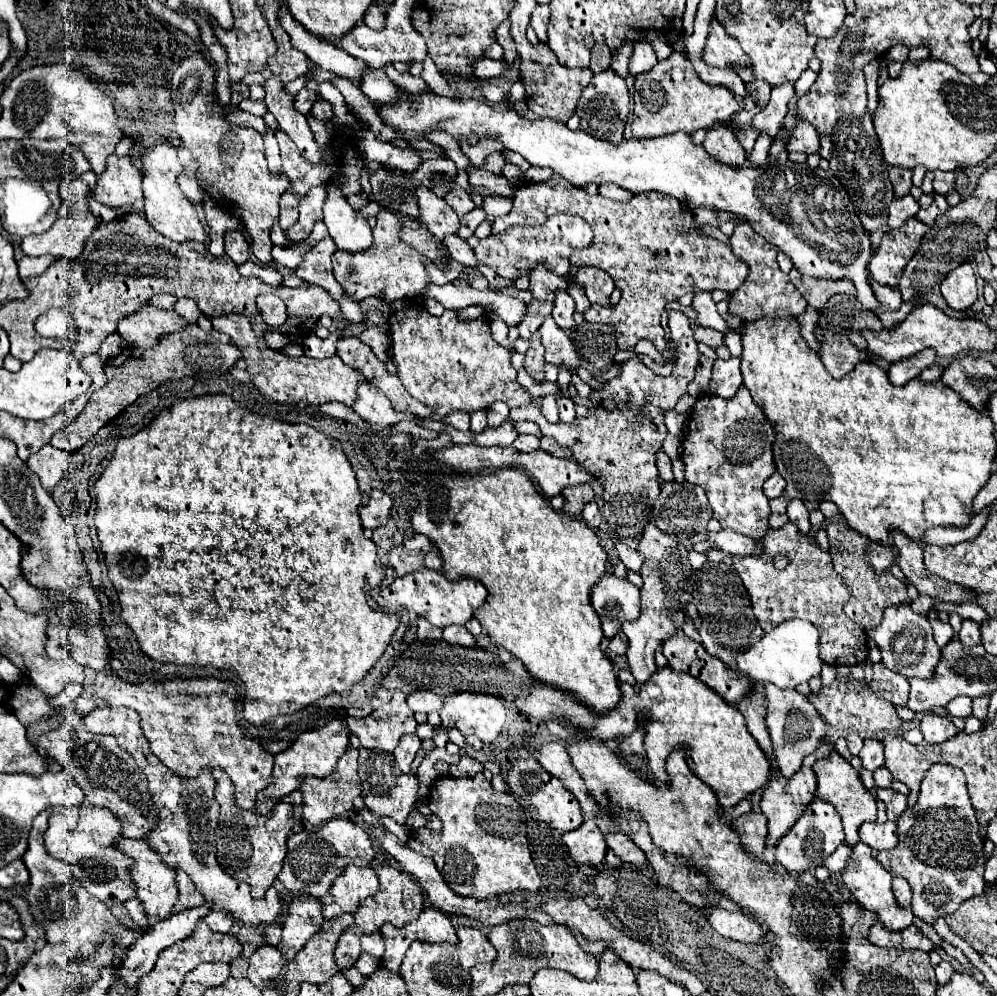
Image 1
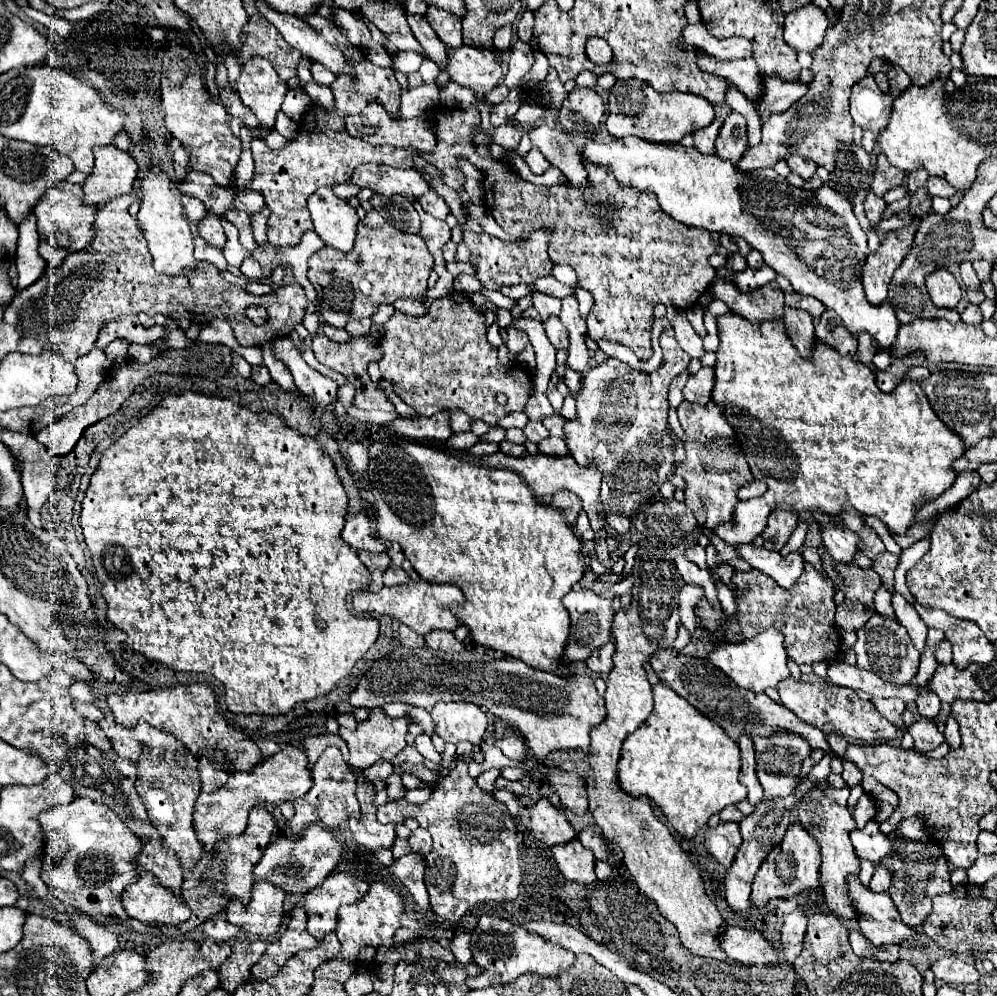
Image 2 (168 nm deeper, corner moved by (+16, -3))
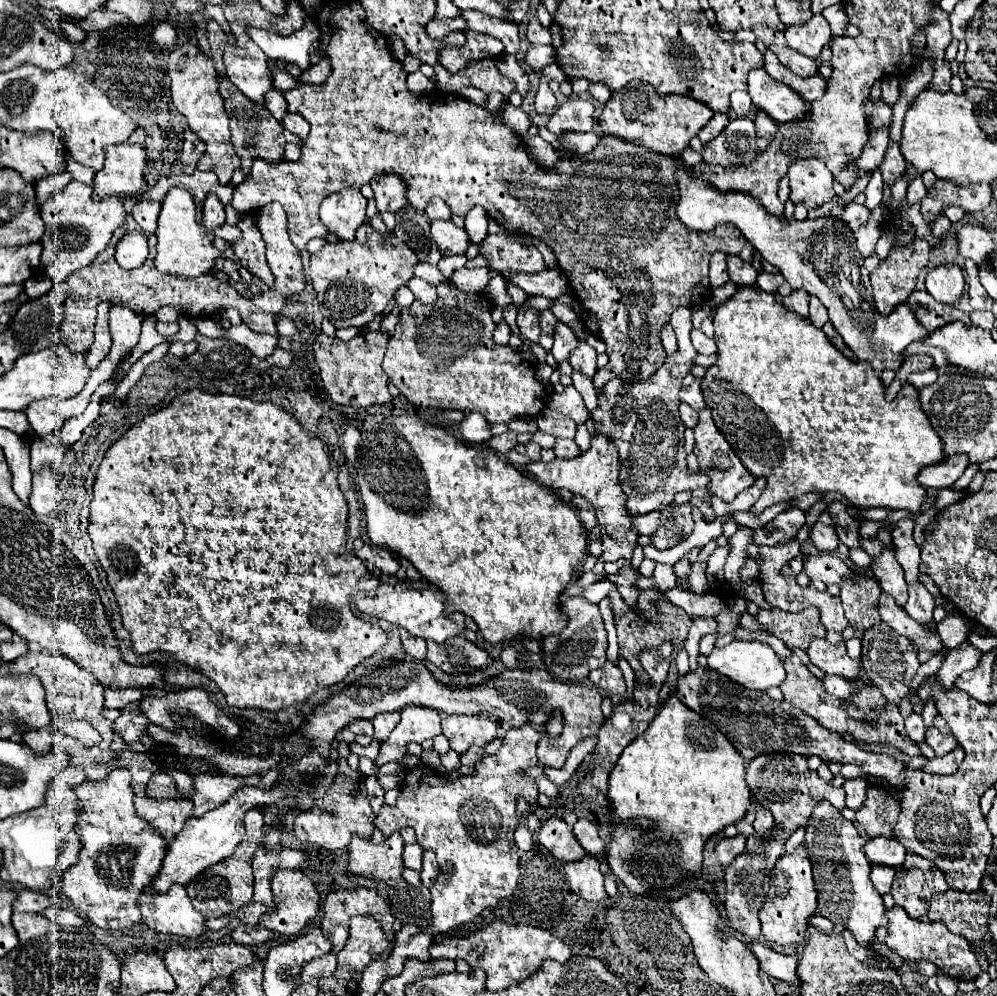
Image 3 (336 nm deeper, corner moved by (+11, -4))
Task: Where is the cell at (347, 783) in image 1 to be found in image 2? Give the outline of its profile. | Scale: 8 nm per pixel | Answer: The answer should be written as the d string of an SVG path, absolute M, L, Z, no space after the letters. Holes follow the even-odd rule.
M328 747L320 755L320 761L316 763L312 777L314 777L314 787L302 799L294 801L296 813L288 821L292 833L302 835L310 825L316 825L316 823L320 823L324 829L336 829L340 823L344 823L350 817L360 819L360 807L358 807L358 801L356 801L356 775L344 763L338 747Z

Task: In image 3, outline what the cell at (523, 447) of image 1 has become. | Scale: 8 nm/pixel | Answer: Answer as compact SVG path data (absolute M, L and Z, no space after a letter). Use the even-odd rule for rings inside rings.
M527 442L527 444L517 444L515 450L523 456L527 456L529 460L539 460L541 458L541 446L535 442Z

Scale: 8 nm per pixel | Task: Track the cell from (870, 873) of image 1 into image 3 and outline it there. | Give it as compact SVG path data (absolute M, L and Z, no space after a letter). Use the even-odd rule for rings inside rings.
M893 906L887 910L887 926L877 928L877 940L887 944L895 954L903 960L927 960L933 962L941 972L957 978L957 980L975 980L981 974L981 966L977 962L977 954L971 950L969 942L961 936L953 936L945 924L939 922L919 922L907 916L905 910Z

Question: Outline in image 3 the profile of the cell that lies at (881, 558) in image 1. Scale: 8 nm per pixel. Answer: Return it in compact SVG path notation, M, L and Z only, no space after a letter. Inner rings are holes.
M821 512L819 520L815 522L815 526L811 530L811 540L821 552L835 552L839 548L841 542L837 540L837 530L835 530L833 518L827 512Z

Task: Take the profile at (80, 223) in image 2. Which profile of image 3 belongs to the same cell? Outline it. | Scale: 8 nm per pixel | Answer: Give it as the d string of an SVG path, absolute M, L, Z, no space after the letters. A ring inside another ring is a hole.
M73 180L45 202L41 216L45 220L45 234L41 238L41 268L53 278L53 282L63 282L71 272L87 266L93 256L107 248L115 228L123 226L127 214L123 210L123 202L117 196L93 202L91 186Z

